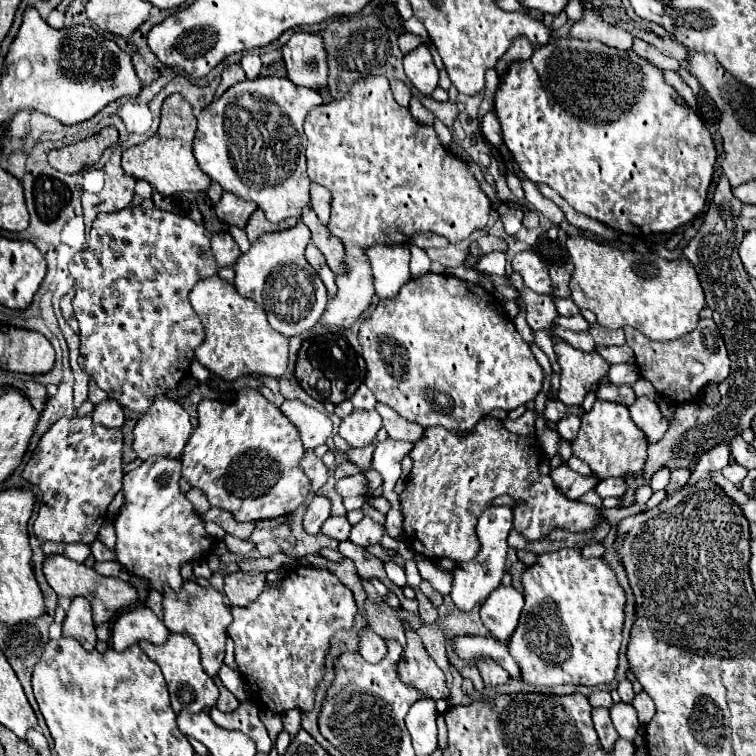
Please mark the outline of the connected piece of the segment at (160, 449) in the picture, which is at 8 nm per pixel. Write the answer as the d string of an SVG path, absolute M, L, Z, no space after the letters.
M156 397L150 411L144 413L134 427L134 445L132 447L142 461L146 461L148 457L154 457L154 455L180 459L190 435L192 435L192 425L190 425L188 413L182 409L182 405L178 405L166 397Z

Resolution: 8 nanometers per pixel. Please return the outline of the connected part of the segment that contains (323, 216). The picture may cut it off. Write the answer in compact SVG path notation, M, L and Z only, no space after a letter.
M312 183L312 185L310 185L310 197L312 197L310 207L312 207L314 213L318 215L318 219L320 219L324 225L328 225L328 219L330 219L330 203L332 203L330 191L328 191L326 187L322 187L322 185Z

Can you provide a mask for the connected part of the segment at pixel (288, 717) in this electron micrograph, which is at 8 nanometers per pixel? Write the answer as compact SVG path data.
M288 711L282 715L282 723L290 735L296 735L300 731L300 711Z

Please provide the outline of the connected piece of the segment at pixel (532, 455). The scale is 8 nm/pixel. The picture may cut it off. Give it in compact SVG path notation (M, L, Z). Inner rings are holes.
M490 415L466 437L458 437L454 431L440 427L426 429L426 435L414 443L410 457L414 469L406 479L404 491L398 495L404 517L404 535L408 547L428 559L448 557L456 563L474 559L480 549L476 537L478 517L498 495L518 499L518 505L514 507L514 529L528 541L546 537L554 527L576 533L590 531L604 519L596 507L566 499L550 477L538 473L542 453L532 435L514 435Z

